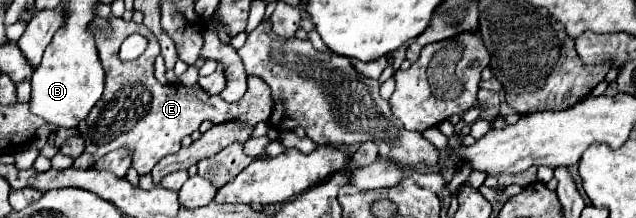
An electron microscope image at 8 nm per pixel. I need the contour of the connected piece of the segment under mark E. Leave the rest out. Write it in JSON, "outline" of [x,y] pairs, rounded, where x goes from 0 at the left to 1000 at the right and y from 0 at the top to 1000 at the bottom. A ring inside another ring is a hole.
{"outline":[[[168,78],[168,87],[146,87],[143,106],[156,142],[149,151],[153,179],[153,234],[159,298],[165,317],[165,417],[159,454],[153,463],[153,491],[137,528],[137,546],[127,555],[121,583],[127,601],[127,628],[134,638],[134,702],[115,748],[121,775],[137,775],[149,739],[156,739],[165,702],[197,674],[209,711],[206,766],[215,775],[215,794],[234,794],[253,720],[263,720],[266,702],[275,702],[281,683],[281,656],[291,619],[300,619],[313,573],[329,546],[335,564],[354,564],[360,546],[379,546],[385,564],[407,564],[420,555],[429,500],[429,445],[423,417],[423,390],[414,381],[414,362],[392,353],[388,427],[376,454],[376,472],[357,472],[344,436],[329,436],[313,390],[294,399],[294,390],[253,390],[241,344],[241,289],[247,261],[247,179],[241,179],[241,151],[212,96],[197,96],[190,78]],[[206,151],[219,151],[231,170],[234,216],[231,234],[206,289],[193,289],[184,261],[187,206],[197,170]]]}

